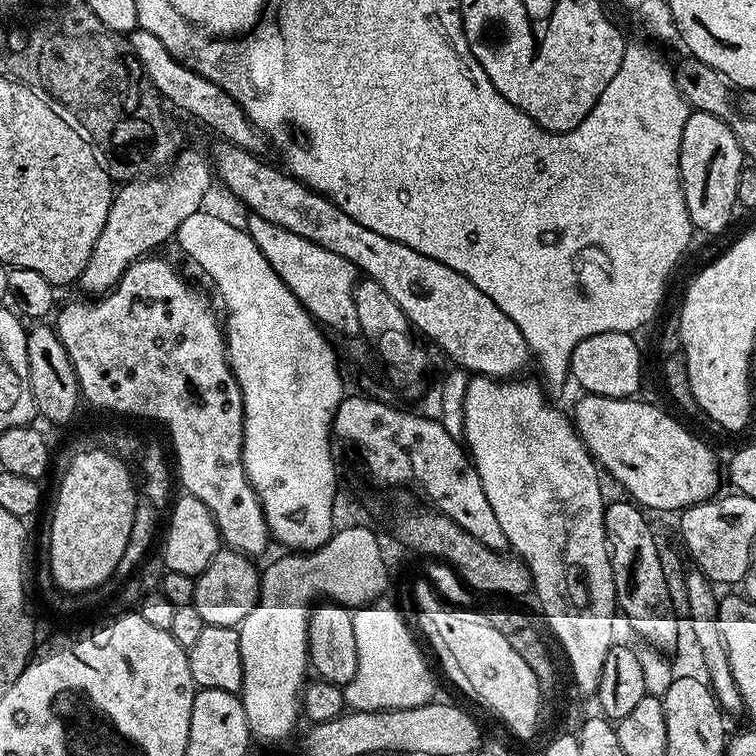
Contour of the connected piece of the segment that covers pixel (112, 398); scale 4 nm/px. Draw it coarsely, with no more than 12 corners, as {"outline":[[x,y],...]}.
{"outline":[[156,255],[54,327],[83,399],[165,424],[221,541],[270,545],[211,302]]}

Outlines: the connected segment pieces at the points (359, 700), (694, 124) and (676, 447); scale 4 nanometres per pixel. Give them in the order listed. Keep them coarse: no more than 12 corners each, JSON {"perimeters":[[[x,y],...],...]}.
{"perimeters":[[[396,608],[353,611],[358,712],[429,703],[420,648]],[[689,111],[680,181],[697,233],[727,230],[745,166],[727,122]],[[581,395],[592,459],[645,510],[721,491],[716,456],[641,398]]]}

